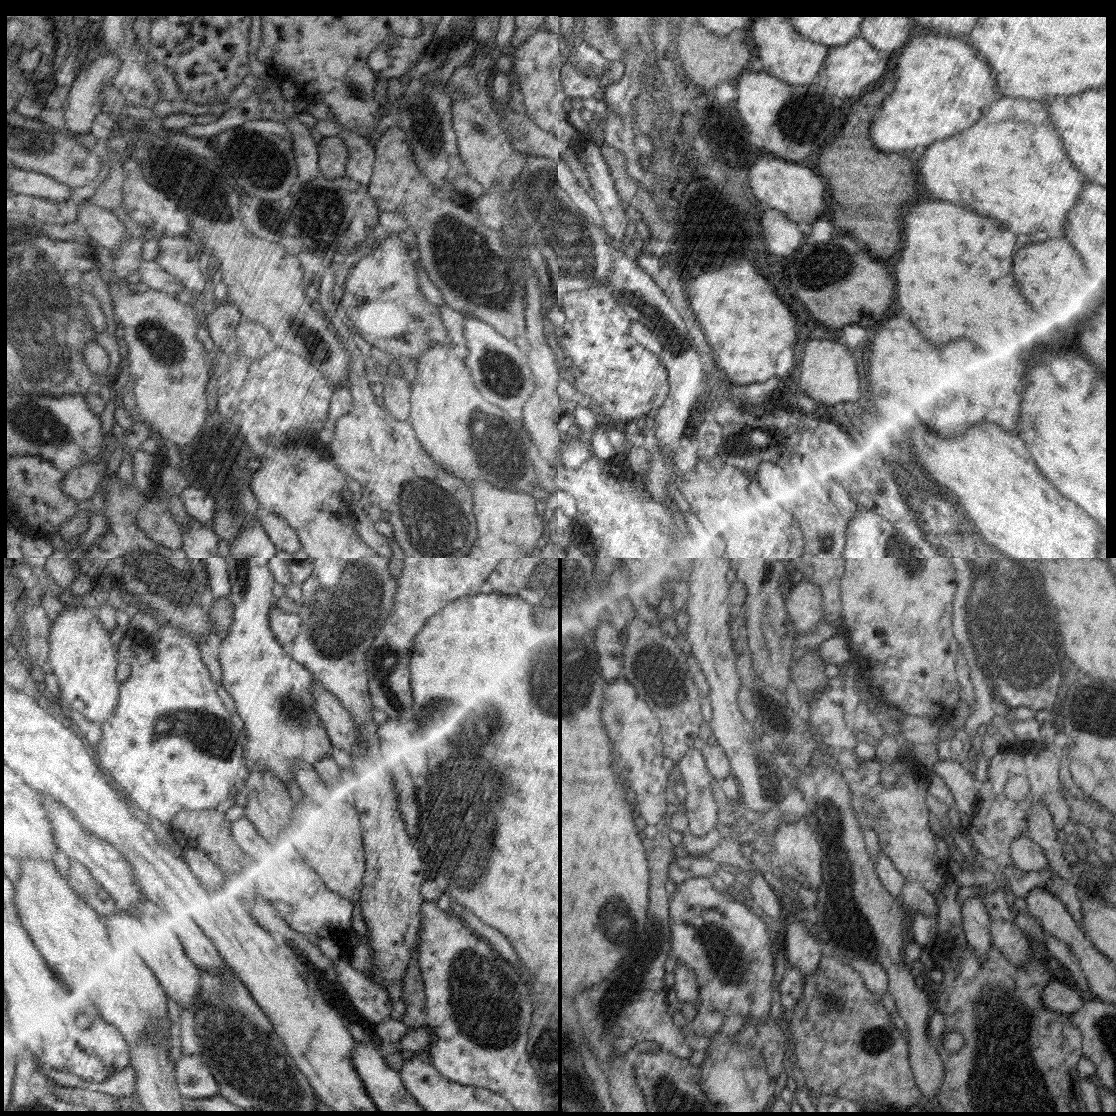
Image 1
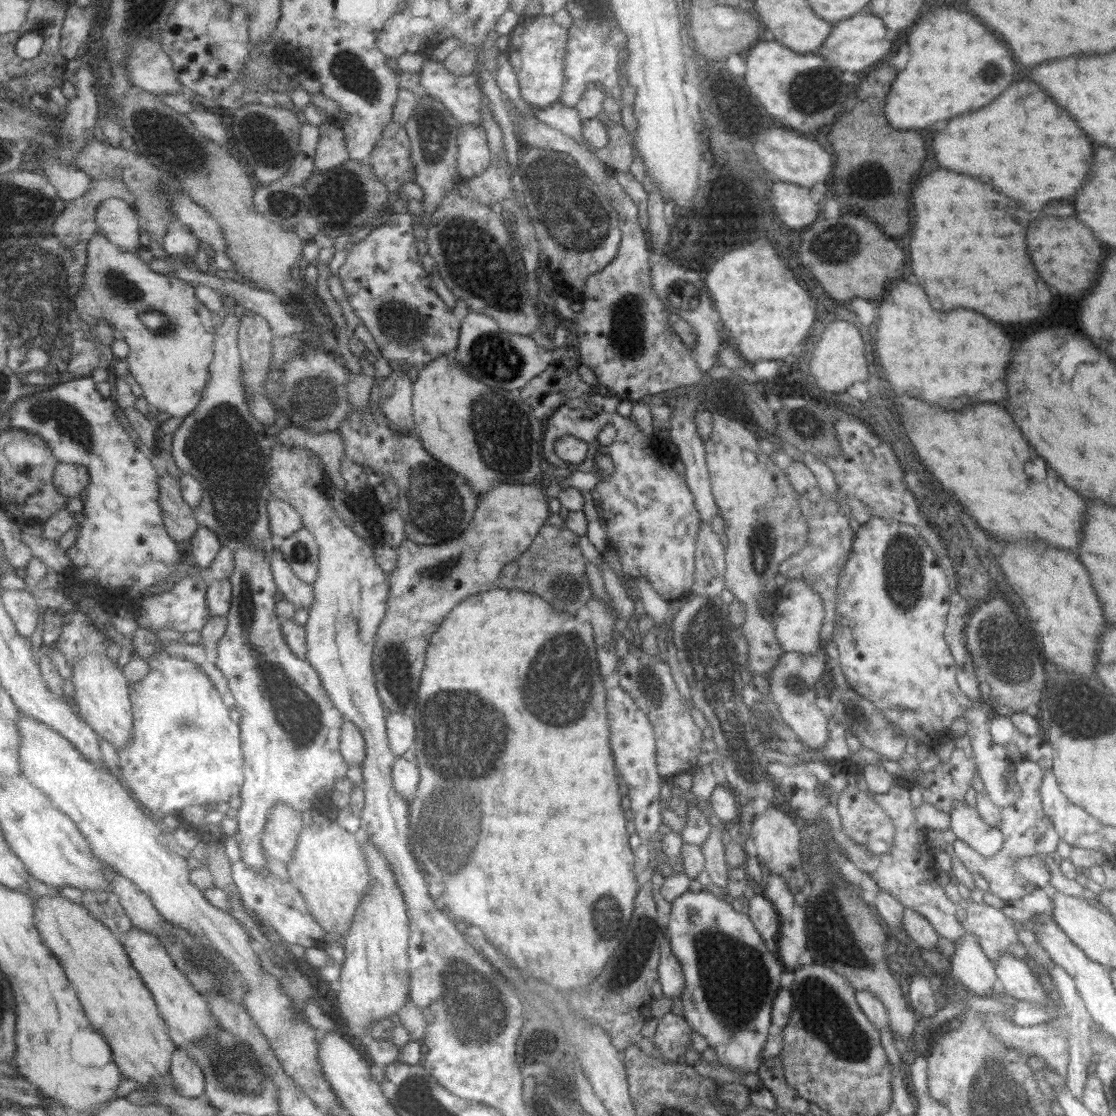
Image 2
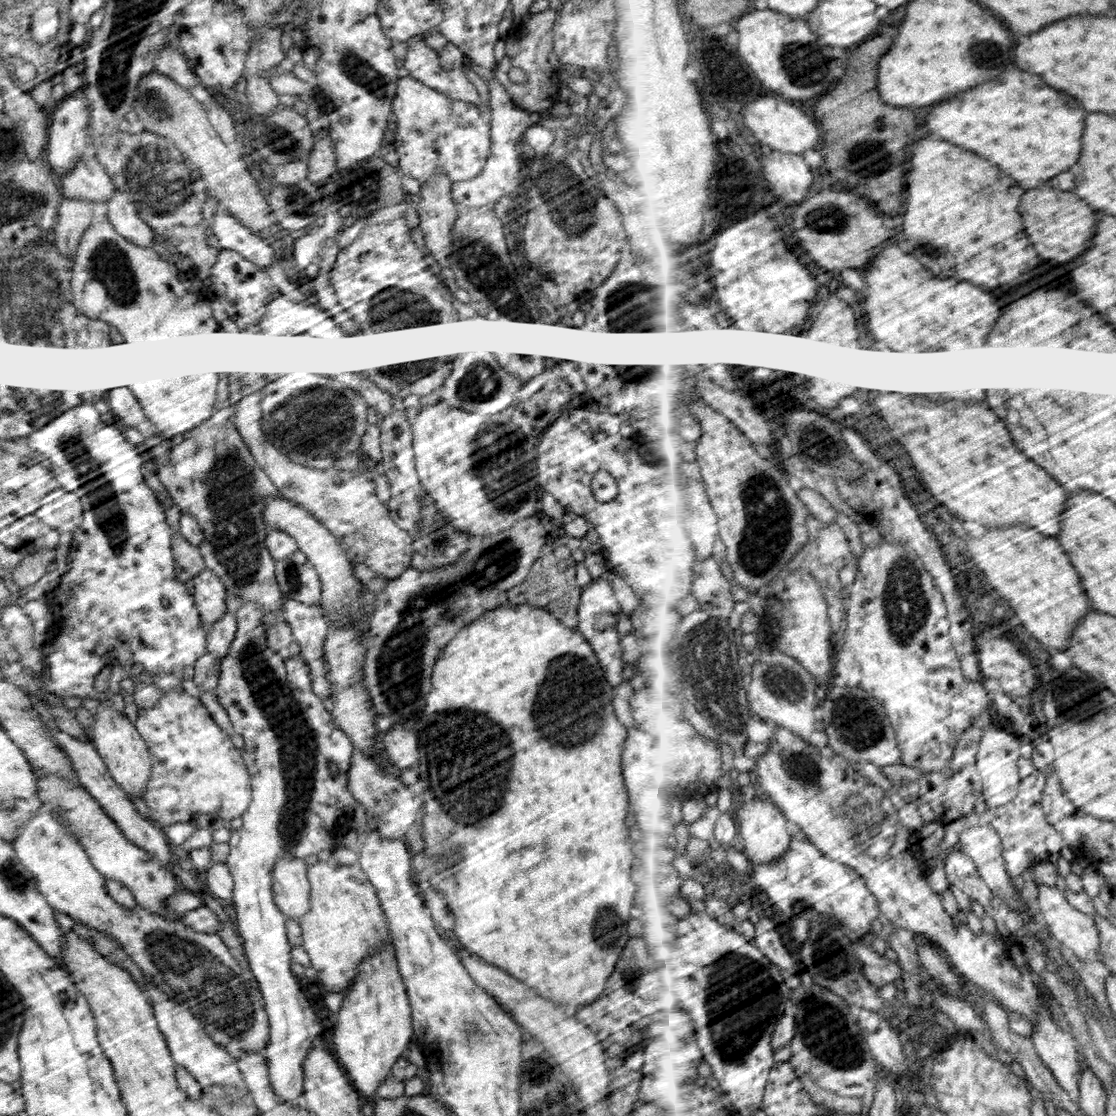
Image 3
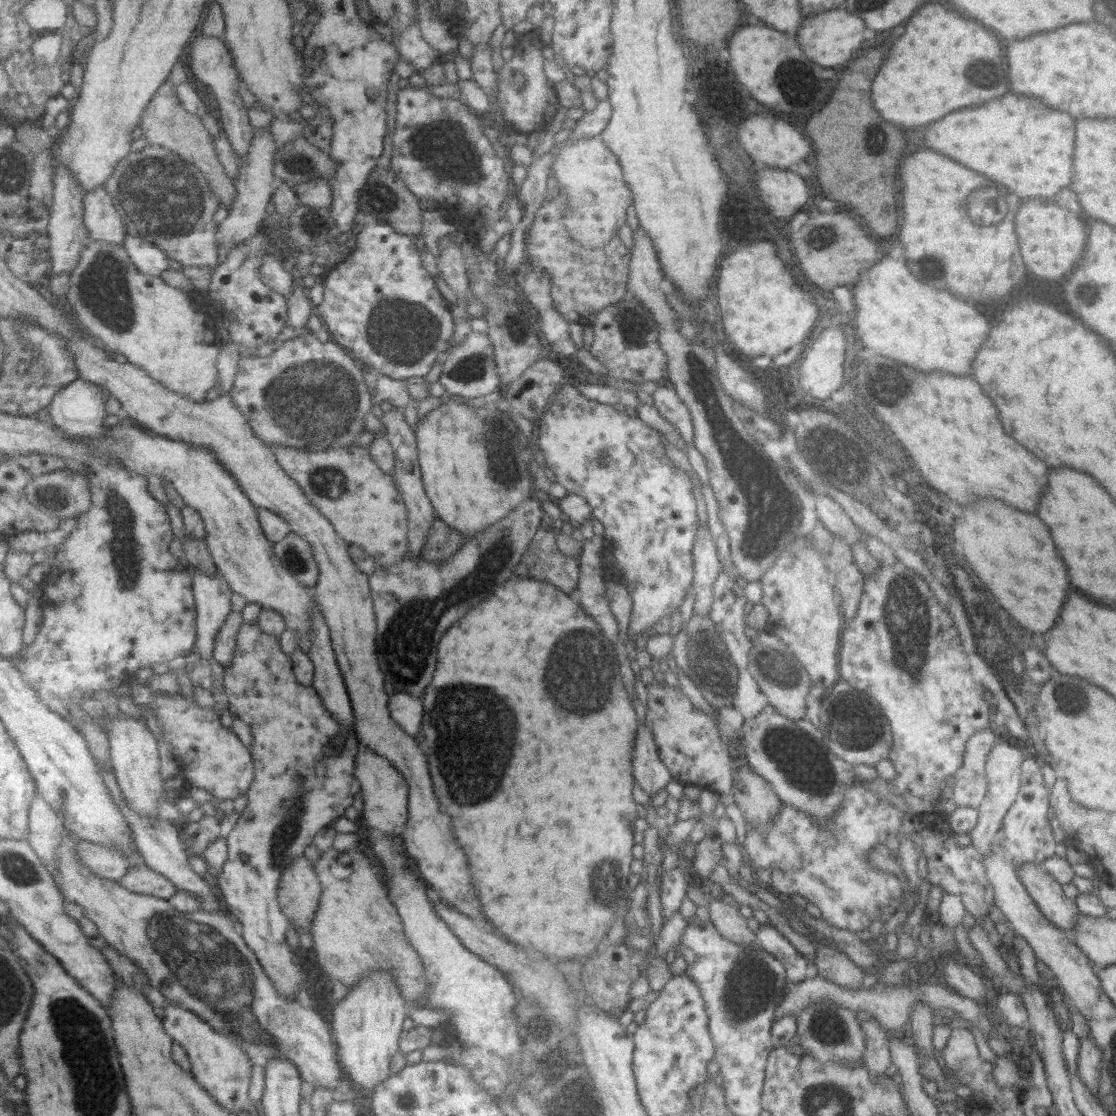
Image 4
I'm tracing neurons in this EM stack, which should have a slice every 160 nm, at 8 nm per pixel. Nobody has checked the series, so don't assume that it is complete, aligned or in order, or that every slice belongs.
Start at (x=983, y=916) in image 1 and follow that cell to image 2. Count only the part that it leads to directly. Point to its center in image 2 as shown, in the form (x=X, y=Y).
(x=968, y=965)

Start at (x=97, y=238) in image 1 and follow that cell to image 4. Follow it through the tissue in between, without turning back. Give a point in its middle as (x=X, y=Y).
(x=151, y=261)

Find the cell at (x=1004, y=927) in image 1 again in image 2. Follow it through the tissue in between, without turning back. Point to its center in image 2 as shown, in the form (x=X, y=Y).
(x=1013, y=978)

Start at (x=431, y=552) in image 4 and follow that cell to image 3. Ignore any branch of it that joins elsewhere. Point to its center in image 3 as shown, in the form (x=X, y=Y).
(x=438, y=545)

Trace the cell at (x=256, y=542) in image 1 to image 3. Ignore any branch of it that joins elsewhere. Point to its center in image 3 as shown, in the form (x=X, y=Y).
(x=290, y=736)

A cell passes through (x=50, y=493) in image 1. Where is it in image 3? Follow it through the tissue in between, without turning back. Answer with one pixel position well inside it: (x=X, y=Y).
(x=18, y=486)

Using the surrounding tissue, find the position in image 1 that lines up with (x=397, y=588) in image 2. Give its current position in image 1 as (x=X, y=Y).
(x=393, y=588)

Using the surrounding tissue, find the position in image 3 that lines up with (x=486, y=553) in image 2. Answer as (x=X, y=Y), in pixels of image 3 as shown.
(x=486, y=574)

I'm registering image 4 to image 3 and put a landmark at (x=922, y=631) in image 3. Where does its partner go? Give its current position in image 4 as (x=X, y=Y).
(x=922, y=630)

